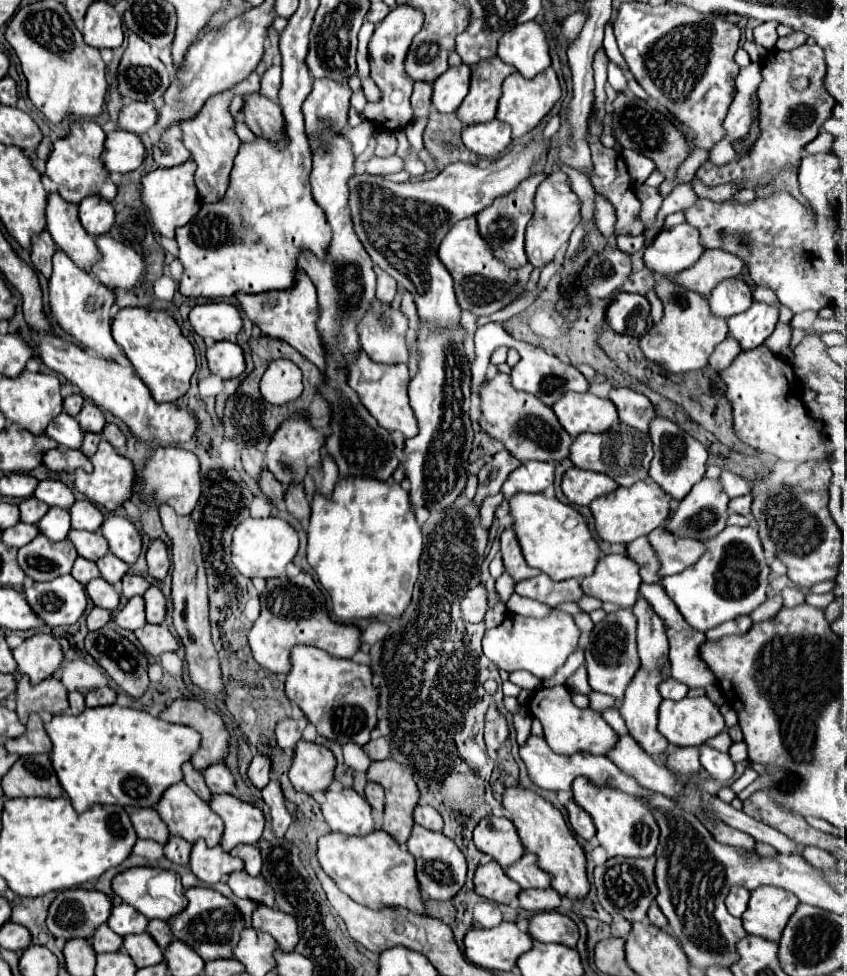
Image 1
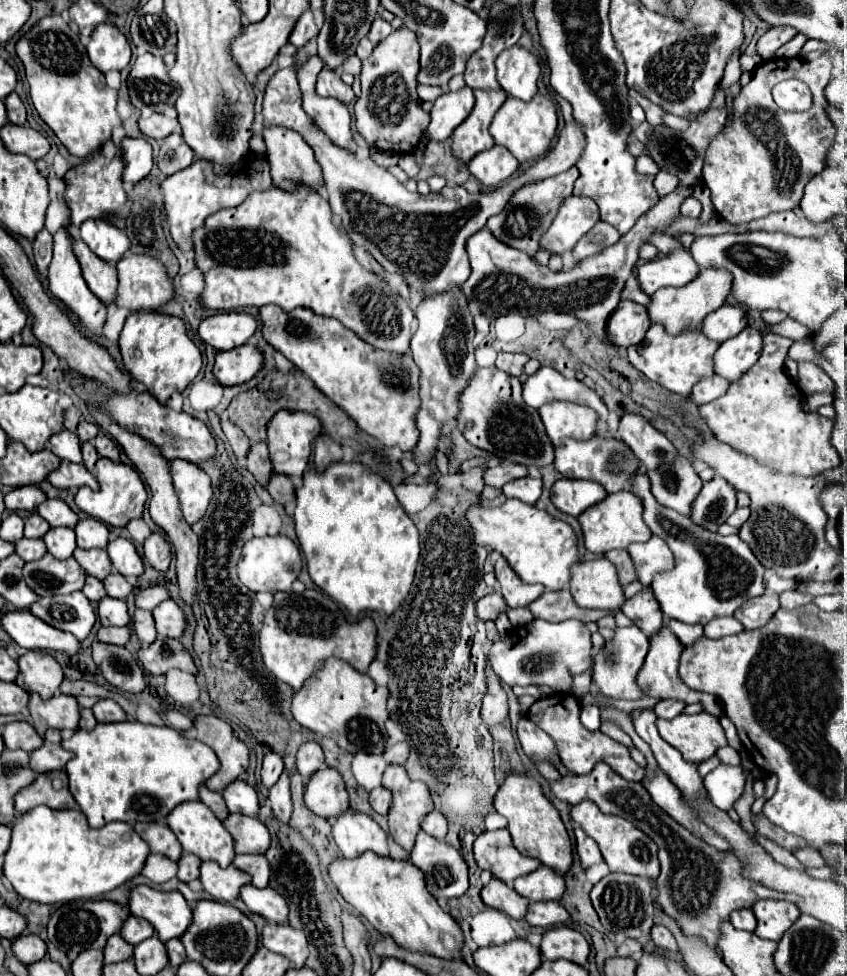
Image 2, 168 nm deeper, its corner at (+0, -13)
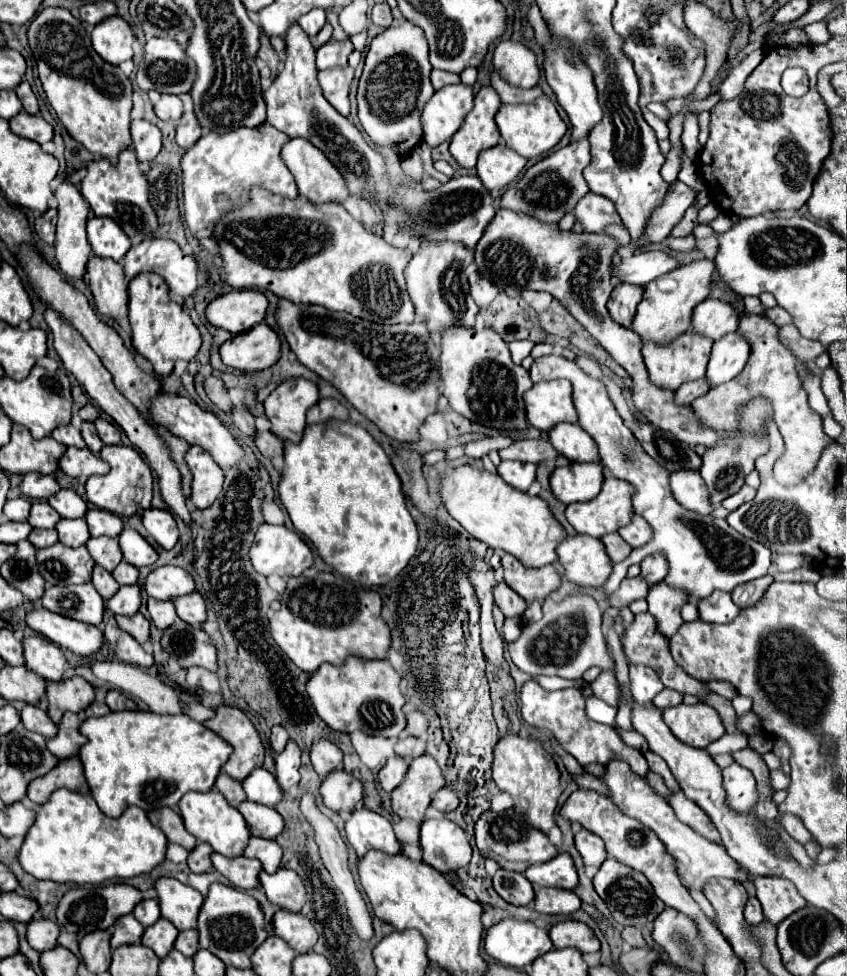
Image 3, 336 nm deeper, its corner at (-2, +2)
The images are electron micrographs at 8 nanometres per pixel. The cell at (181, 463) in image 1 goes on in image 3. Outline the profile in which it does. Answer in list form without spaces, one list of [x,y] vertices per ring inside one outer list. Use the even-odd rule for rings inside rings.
[[[191,446],[185,456],[193,472],[193,492],[189,502],[195,508],[209,508],[223,488],[223,470],[203,448]]]

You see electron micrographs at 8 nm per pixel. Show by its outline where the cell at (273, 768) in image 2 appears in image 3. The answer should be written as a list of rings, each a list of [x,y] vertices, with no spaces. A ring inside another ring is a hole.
[[[273,726],[273,728],[271,728],[269,742],[271,742],[271,746],[273,746],[273,750],[275,750],[277,754],[279,754],[279,752],[283,752],[283,748],[285,748],[287,740],[289,740],[289,734],[285,732],[285,728],[281,728],[281,726]]]

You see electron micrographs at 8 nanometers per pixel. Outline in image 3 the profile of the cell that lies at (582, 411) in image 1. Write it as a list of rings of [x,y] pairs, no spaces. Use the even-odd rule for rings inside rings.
[[[567,380],[533,384],[533,388],[525,392],[525,412],[529,424],[541,432],[549,432],[549,428],[559,422],[577,422],[571,384]]]

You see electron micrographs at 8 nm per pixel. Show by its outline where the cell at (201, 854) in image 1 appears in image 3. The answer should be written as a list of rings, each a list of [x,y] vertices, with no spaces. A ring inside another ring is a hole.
[[[221,854],[211,856],[215,870],[219,870],[231,884],[235,884],[241,890],[251,890],[259,886],[259,872],[263,870],[259,860],[249,860],[245,856],[239,858],[227,858]]]

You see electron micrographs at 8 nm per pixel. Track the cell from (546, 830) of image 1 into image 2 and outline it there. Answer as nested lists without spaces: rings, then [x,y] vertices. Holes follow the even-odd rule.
[[[511,773],[495,795],[495,809],[503,817],[507,817],[507,821],[509,821],[507,829],[509,829],[509,833],[513,837],[513,845],[519,849],[519,853],[539,859],[543,865],[557,871],[557,875],[567,875],[567,871],[573,865],[571,839],[559,817],[559,811],[551,805],[549,799],[545,799],[541,785],[537,781],[529,779],[527,775]]]

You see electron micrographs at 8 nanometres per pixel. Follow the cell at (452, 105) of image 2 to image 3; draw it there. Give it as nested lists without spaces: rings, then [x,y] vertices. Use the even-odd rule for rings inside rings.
[[[451,84],[433,94],[421,114],[423,142],[435,148],[449,140],[473,108],[473,90],[465,84]]]

